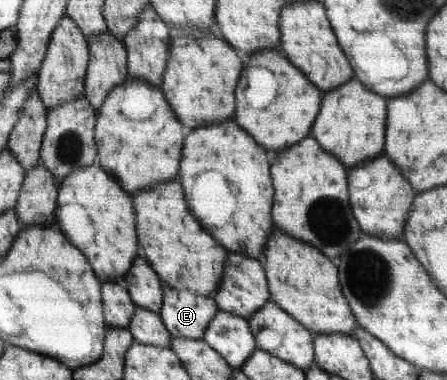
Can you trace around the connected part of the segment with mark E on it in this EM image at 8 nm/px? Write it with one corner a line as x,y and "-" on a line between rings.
163,286
163,302
158,316
170,337
201,340
217,310
212,298

